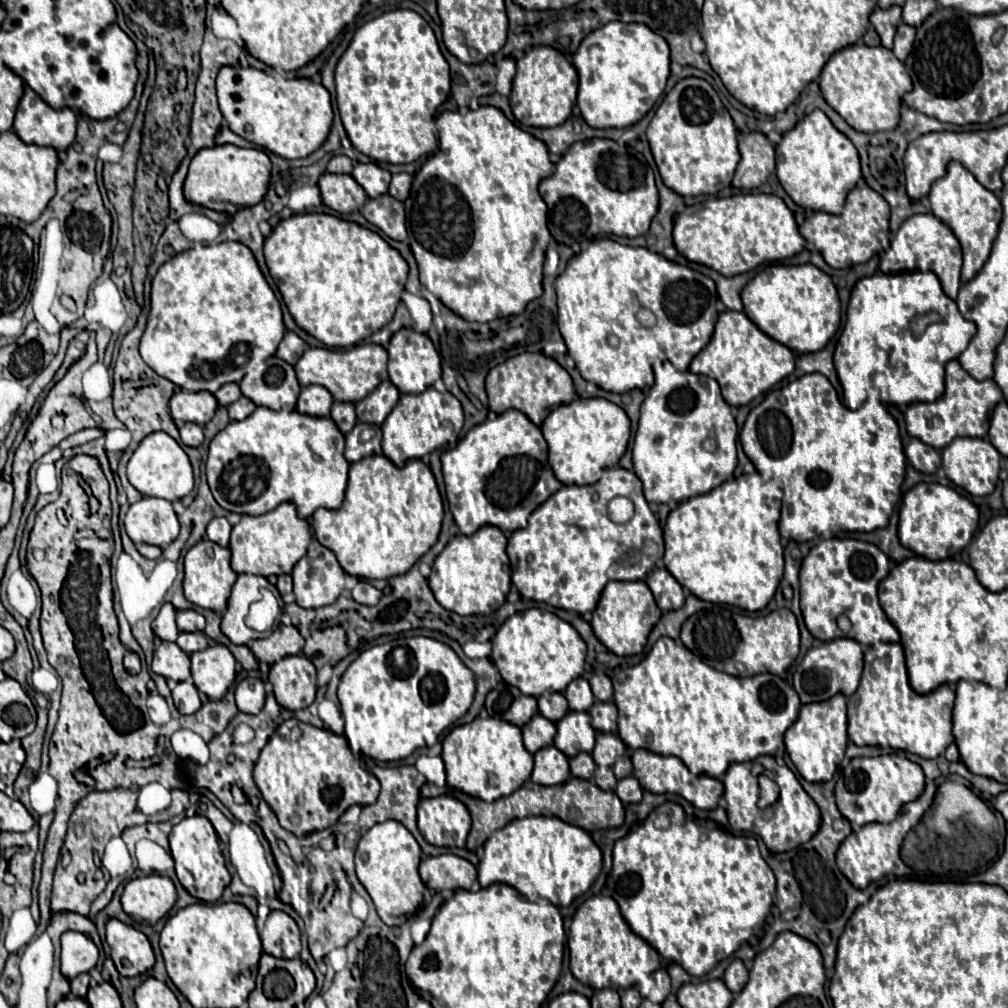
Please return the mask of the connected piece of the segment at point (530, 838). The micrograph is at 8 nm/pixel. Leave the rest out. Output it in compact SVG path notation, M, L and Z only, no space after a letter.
M525 816L511 820L485 842L485 854L477 870L483 888L503 882L523 896L539 894L555 906L569 906L589 890L601 872L601 850L589 832L557 816Z

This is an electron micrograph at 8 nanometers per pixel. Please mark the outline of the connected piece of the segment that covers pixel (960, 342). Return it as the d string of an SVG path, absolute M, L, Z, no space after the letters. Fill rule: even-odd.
M877 272L873 276L857 280L857 284L851 290L847 320L833 355L834 366L843 386L845 406L855 410L869 398L879 398L883 404L935 402L945 392L945 364L957 358L967 348L975 332L975 322L969 322L961 316L957 304L943 292L943 288L939 288L939 278L935 272ZM929 312L937 312L941 316L941 322L929 324L919 338L913 336L911 320L915 316L923 316Z

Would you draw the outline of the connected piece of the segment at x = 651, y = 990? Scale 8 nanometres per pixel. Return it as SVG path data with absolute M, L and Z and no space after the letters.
M659 968L657 972L651 974L651 978L647 982L641 982L637 988L643 998L661 1004L669 996L669 990L671 990L671 980L669 980L667 970Z

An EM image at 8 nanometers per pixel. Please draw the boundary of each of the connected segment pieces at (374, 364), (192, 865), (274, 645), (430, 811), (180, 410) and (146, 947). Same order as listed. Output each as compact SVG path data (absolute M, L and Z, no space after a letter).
M373 342L357 344L357 346L345 348L345 350L309 348L303 352L299 362L295 364L295 372L297 372L301 386L321 384L333 394L335 400L357 402L389 378L387 376L387 350L381 344L373 344Z
M191 816L183 818L177 826L173 826L169 834L169 844L171 844L171 856L175 860L175 872L183 888L203 900L203 902L217 902L225 890L225 886L231 882L231 874L227 872L225 858L219 848L217 832L211 826L211 822L205 816Z
M279 624L279 628L275 632L271 632L267 638L249 642L249 648L257 660L273 664L285 656L299 654L303 650L303 644L305 644L305 640L293 624L289 624L289 626Z
M443 794L435 798L423 798L417 806L417 824L423 838L433 846L465 846L471 816L463 802Z
M177 390L169 402L173 420L183 422L195 422L199 426L207 424L217 410L217 398L209 390L189 392L189 390Z
M109 920L107 922L107 944L111 948L111 960L115 962L121 976L145 974L155 964L155 954L153 954L153 948L151 948L151 942L147 940L147 936L143 932L135 930L133 926L127 926L119 920Z

